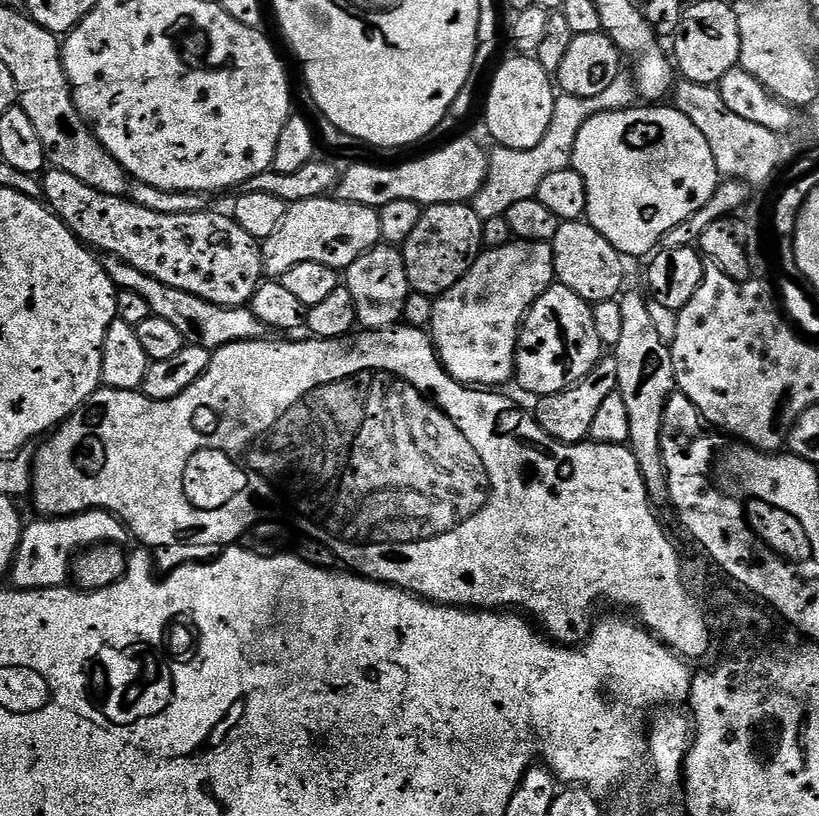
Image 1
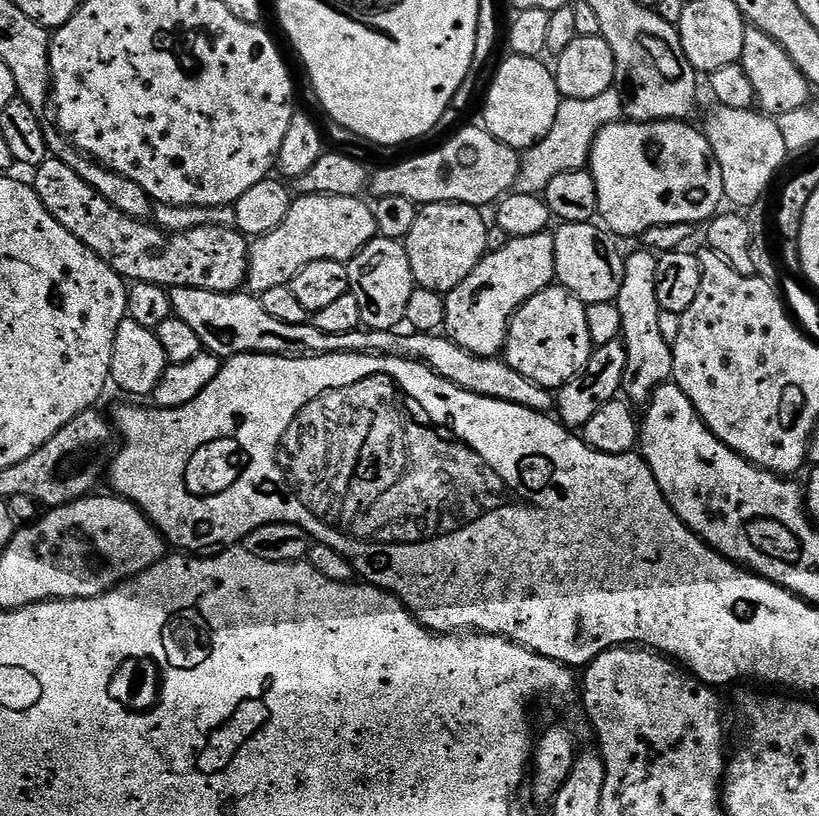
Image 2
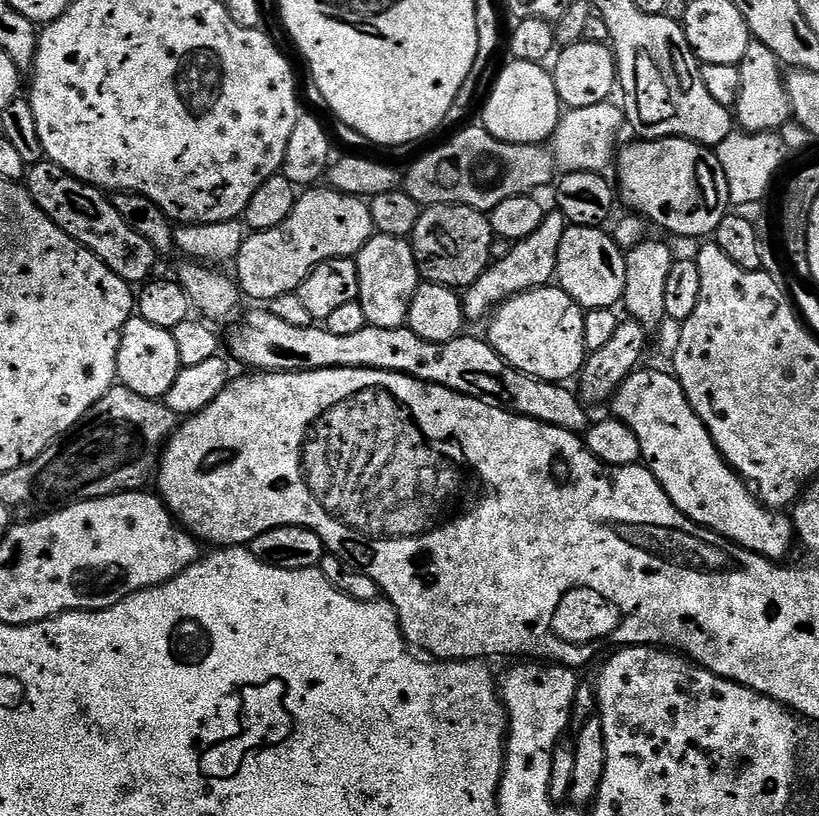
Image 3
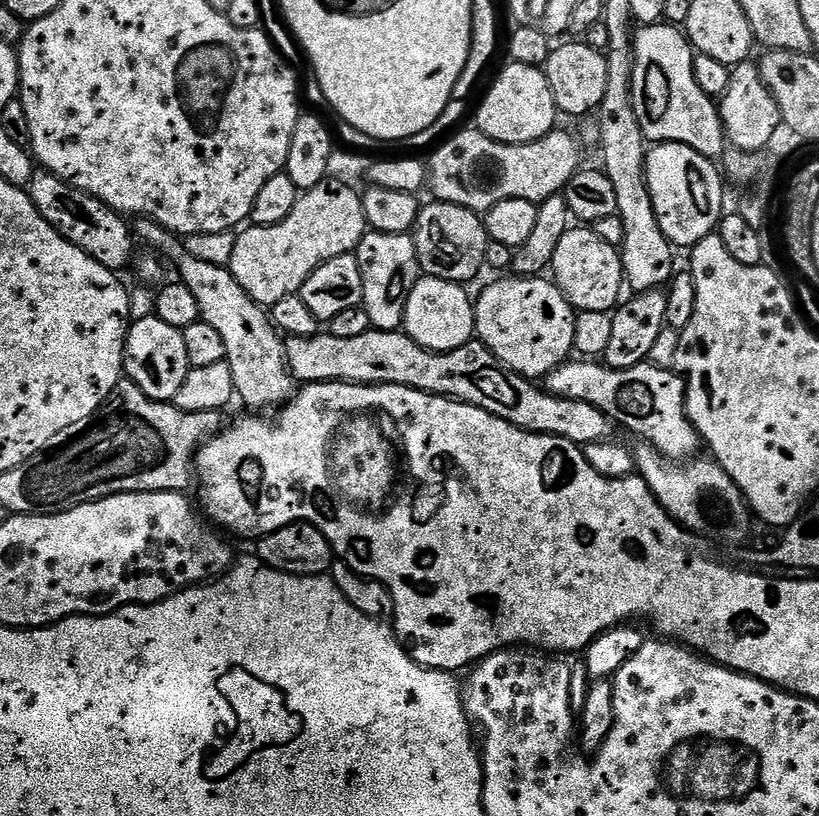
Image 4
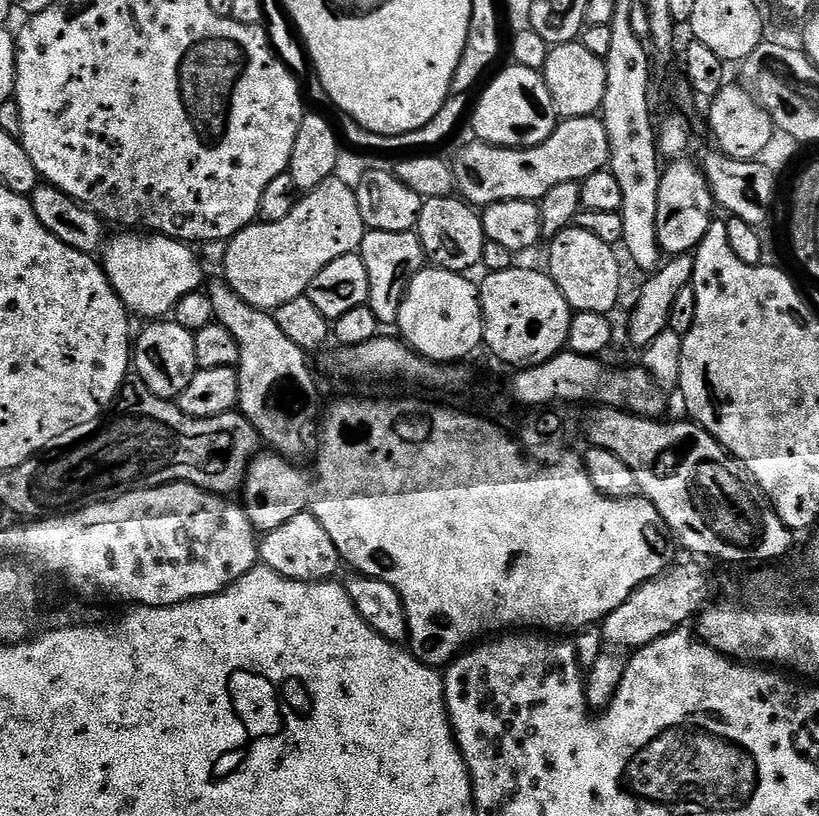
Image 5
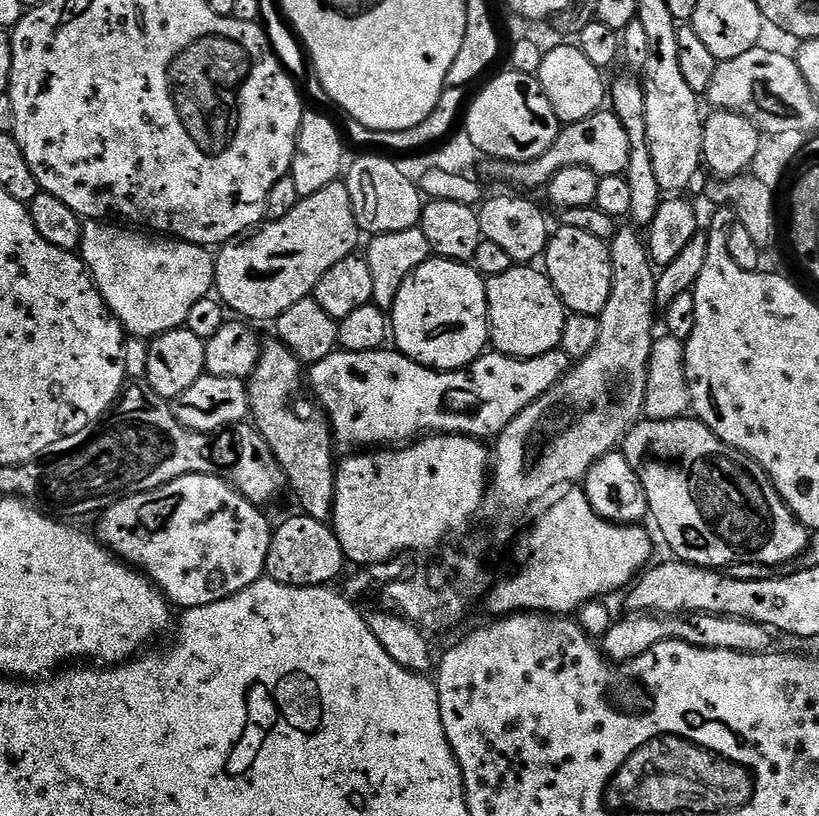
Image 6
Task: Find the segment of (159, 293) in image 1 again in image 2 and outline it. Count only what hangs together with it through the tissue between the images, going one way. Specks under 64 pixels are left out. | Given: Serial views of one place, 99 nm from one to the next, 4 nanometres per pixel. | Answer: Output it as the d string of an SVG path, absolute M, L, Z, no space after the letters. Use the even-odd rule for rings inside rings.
M174 288L170 291L172 314L187 322L194 334L198 334L201 349L213 352L215 356L227 358L238 354L270 354L271 356L324 356L328 352L363 352L365 354L383 354L385 356L407 356L409 360L418 360L442 379L486 398L502 402L514 402L526 406L535 412L551 413L554 408L554 396L551 391L518 374L508 363L500 358L475 356L444 334L408 334L399 336L399 331L374 332L357 330L350 334L322 334L310 322L290 326L278 322L271 314L262 310L262 302L247 291L211 292L201 288Z

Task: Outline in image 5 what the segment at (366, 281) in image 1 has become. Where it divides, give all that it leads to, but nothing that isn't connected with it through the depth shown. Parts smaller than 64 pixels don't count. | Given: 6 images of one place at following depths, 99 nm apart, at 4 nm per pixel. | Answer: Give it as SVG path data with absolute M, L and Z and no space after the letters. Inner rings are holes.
M368 230L364 233L358 251L362 262L366 262L366 275L370 277L367 305L374 310L381 325L395 325L408 283L426 266L422 242L415 231Z

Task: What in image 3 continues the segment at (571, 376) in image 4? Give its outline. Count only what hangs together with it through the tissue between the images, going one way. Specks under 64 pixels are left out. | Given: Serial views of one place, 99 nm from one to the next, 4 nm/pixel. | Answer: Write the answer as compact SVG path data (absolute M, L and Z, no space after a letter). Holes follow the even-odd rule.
M644 371L631 372L610 401L610 407L616 411L613 412L615 419L621 420L623 424L630 426L630 430L634 430L634 438L638 438L640 459L644 467L651 470L654 478L658 478L672 505L686 518L690 518L702 528L709 528L710 531L725 536L739 548L757 552L759 556L768 560L783 561L784 555L792 548L792 540L794 544L793 521L789 517L787 520L783 511L764 507L755 491L740 477L740 473L735 472L724 461L724 455L716 448L716 443L712 441L712 435L706 430L702 418L698 418L698 414L690 406L675 375L671 371Z

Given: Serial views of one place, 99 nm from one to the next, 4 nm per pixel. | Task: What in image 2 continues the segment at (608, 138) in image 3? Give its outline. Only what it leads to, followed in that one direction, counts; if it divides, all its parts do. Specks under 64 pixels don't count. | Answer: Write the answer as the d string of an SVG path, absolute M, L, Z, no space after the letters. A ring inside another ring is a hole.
M616 90L598 94L598 98L561 99L554 126L550 126L550 134L546 134L546 138L523 153L515 191L539 196L546 190L546 186L550 186L553 178L558 178L558 174L581 171L591 161L594 138L598 138L606 126L620 123L623 116L624 97Z

